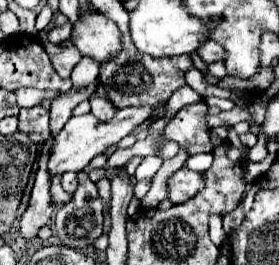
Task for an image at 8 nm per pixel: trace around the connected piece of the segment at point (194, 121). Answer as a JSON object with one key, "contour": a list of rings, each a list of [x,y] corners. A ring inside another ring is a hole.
{"contour":[[[204,101],[182,107],[164,127],[164,135],[170,141],[176,141],[190,155],[196,153],[212,153],[214,145],[210,141],[210,133],[206,127],[208,107]]]}

